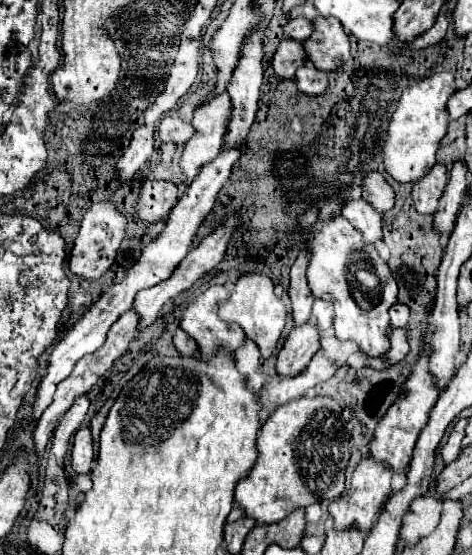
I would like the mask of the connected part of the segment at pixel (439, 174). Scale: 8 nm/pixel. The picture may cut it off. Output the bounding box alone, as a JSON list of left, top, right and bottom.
[412,165,448,215]

